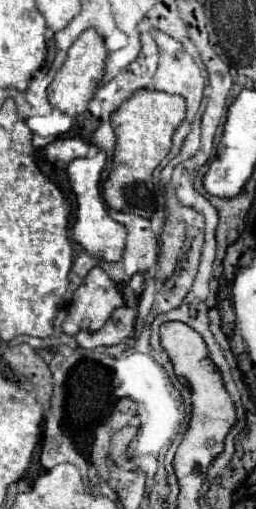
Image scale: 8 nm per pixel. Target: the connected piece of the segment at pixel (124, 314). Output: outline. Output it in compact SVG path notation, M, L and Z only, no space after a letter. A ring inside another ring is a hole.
M122 306L118 308L112 318L106 322L106 326L96 332L78 332L76 334L76 342L80 348L92 350L96 346L114 346L114 344L122 344L126 338L130 338L134 334L134 320L136 320L136 310Z

